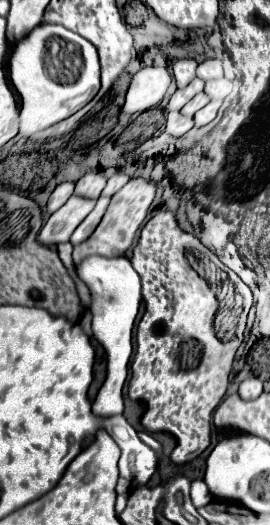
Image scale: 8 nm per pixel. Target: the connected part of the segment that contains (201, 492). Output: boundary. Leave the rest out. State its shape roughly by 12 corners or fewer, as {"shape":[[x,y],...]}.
{"shape":[[202,480],[192,482],[192,502],[196,508],[212,502]]}

